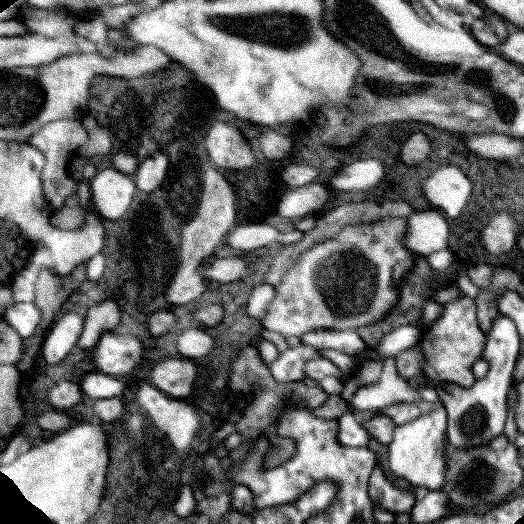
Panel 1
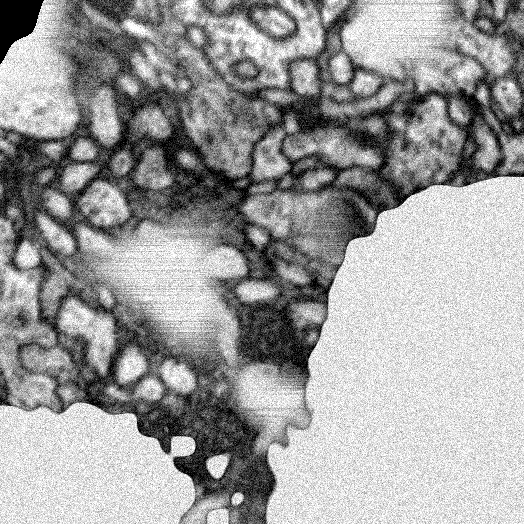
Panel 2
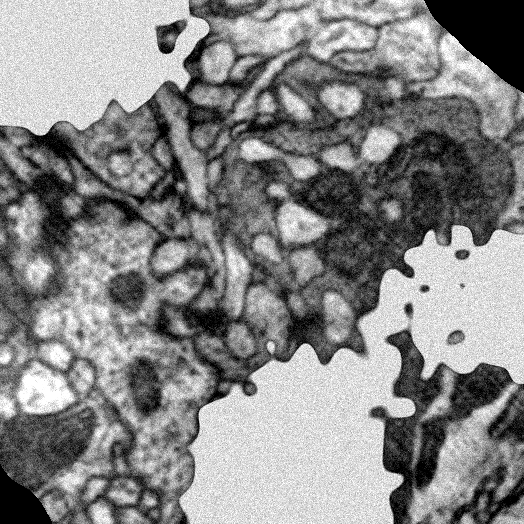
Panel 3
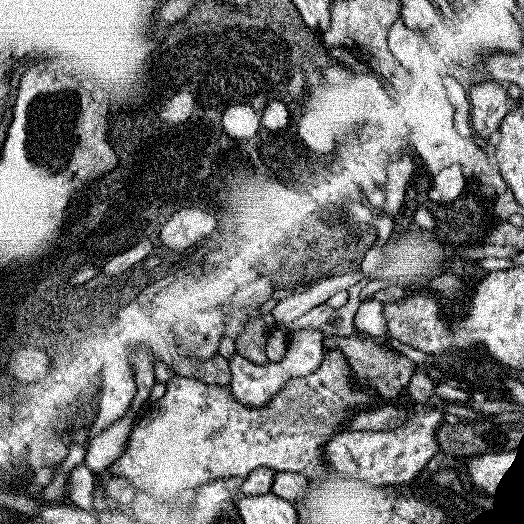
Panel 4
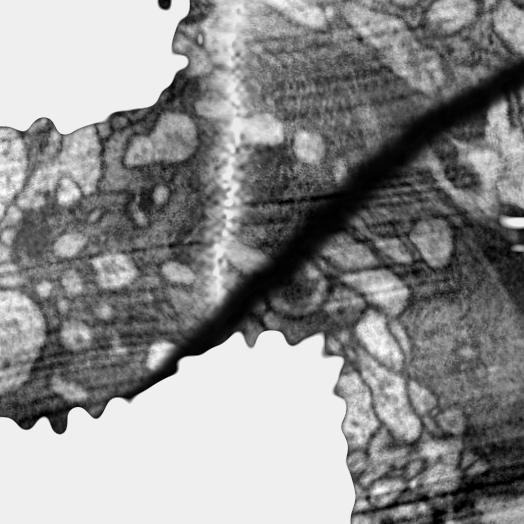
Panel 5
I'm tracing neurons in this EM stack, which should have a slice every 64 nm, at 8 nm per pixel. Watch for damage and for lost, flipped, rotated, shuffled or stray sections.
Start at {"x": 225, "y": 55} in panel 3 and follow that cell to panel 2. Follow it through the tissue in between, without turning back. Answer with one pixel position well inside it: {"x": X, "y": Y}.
{"x": 28, "y": 255}

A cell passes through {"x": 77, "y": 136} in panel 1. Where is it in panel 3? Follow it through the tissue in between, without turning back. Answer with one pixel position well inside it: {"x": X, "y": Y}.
{"x": 409, "y": 47}

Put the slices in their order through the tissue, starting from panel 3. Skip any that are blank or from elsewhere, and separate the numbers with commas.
3, 4, 5, 2, 1

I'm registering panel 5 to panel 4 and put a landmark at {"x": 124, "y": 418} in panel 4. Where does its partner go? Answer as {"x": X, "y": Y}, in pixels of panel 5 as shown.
{"x": 377, "y": 377}

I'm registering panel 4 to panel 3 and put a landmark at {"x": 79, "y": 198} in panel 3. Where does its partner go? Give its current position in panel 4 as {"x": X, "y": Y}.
{"x": 411, "y": 382}

